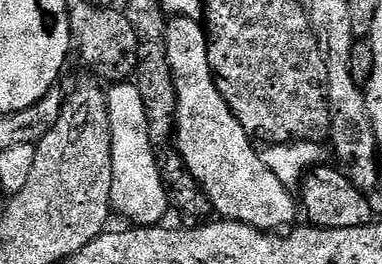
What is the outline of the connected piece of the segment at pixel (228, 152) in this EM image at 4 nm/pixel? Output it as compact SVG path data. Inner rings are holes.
M171 17L167 20L167 52L169 53L169 65L173 69L173 81L177 85L177 97L179 108L175 114L174 142L179 149L191 175L202 187L207 202L216 211L218 218L232 223L244 223L250 227L259 228L260 232L271 233L282 223L296 222L295 207L297 211L297 199L295 199L288 187L274 176L262 164L262 157L252 136L239 124L235 114L231 112L231 106L223 94L219 92L219 85L215 81L215 74L211 72L209 65L209 53L207 52L207 33L204 24L195 17Z

